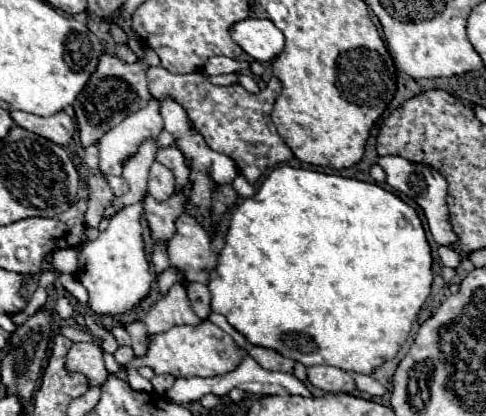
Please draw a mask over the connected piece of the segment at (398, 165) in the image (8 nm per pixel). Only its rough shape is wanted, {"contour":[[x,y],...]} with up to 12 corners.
{"contour":[[383,156],[391,188],[423,208],[437,244],[459,242],[447,180],[427,164]]}

